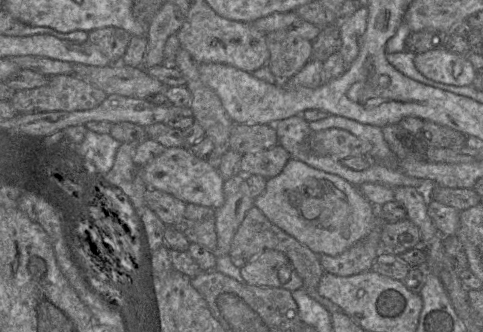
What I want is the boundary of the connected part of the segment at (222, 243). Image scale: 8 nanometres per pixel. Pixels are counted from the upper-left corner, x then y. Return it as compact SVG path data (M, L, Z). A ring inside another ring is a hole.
M239 174L224 182L224 203L215 209L217 255L229 255L231 243L247 212L254 206L246 176Z

